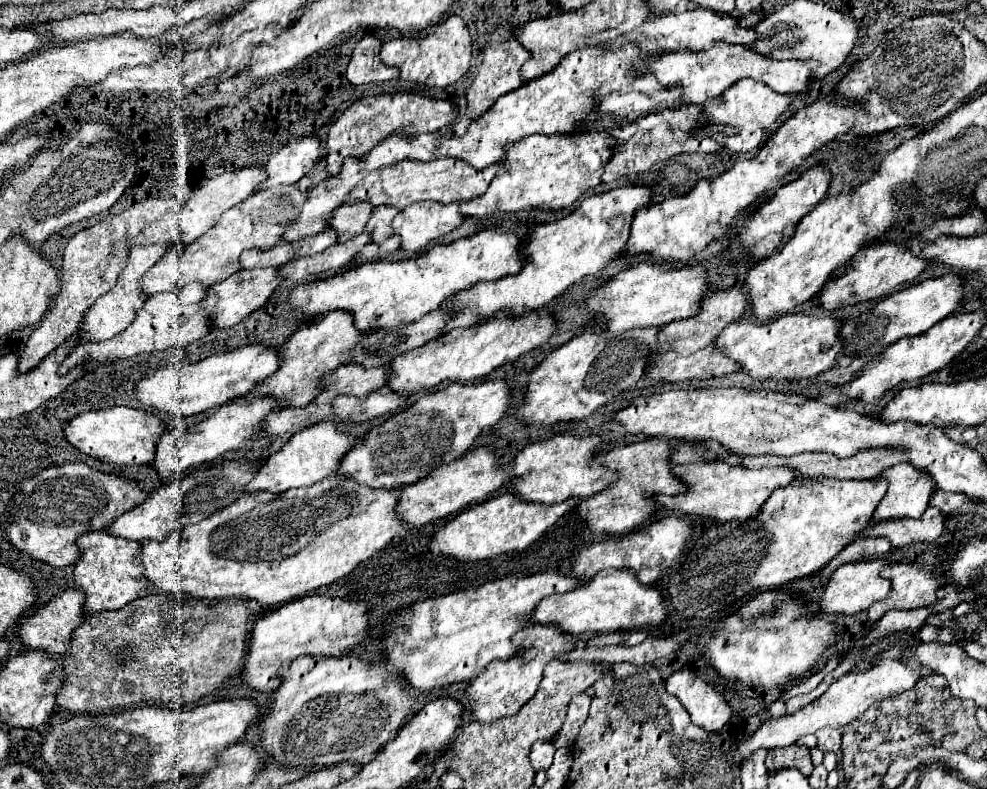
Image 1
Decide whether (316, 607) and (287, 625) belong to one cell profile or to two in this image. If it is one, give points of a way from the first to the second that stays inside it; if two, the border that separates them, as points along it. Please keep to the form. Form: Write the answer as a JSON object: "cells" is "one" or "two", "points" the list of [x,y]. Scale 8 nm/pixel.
{"cells":"one","points":[[303,615]]}

